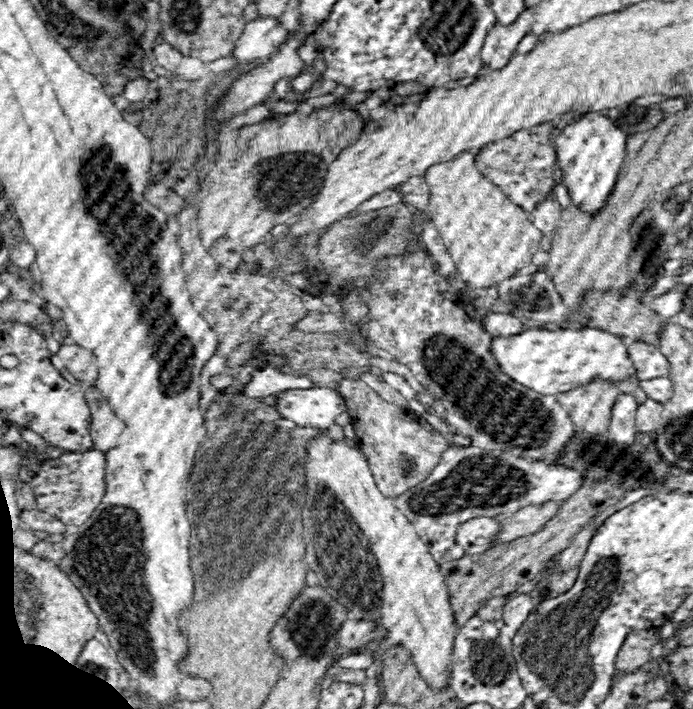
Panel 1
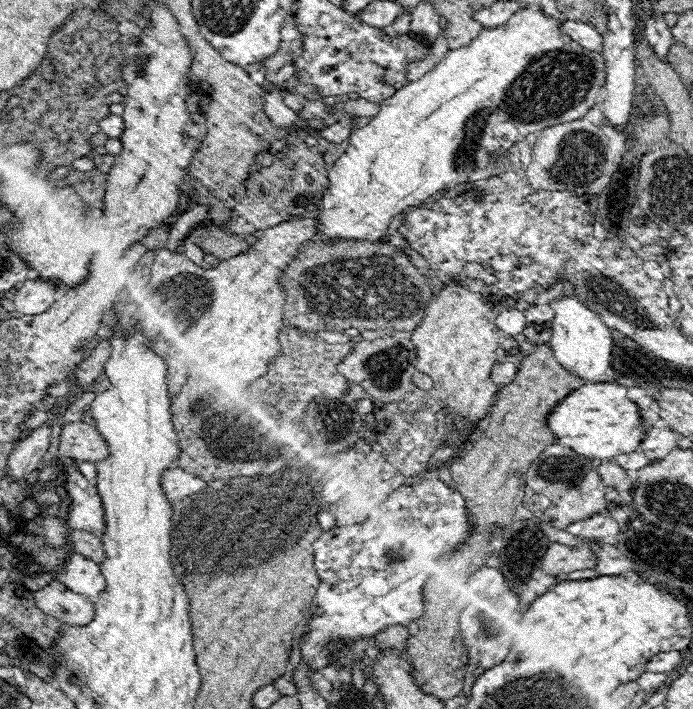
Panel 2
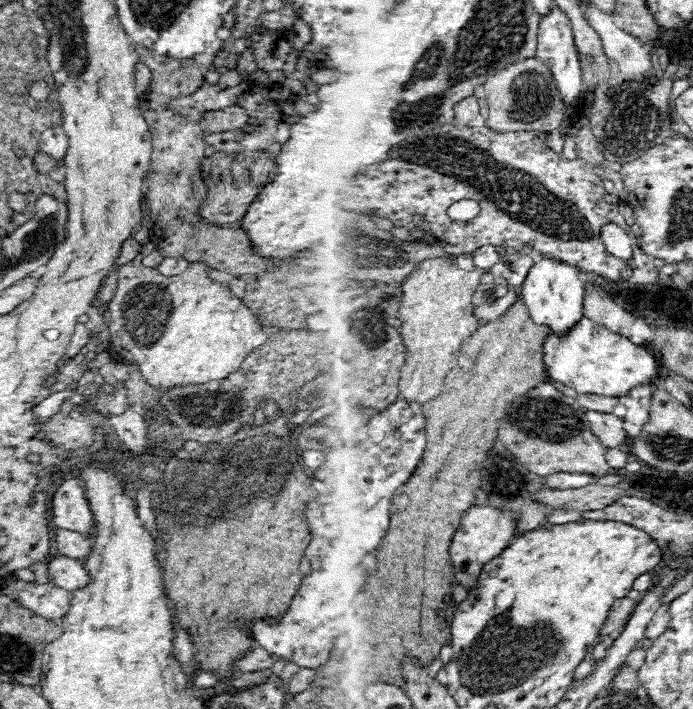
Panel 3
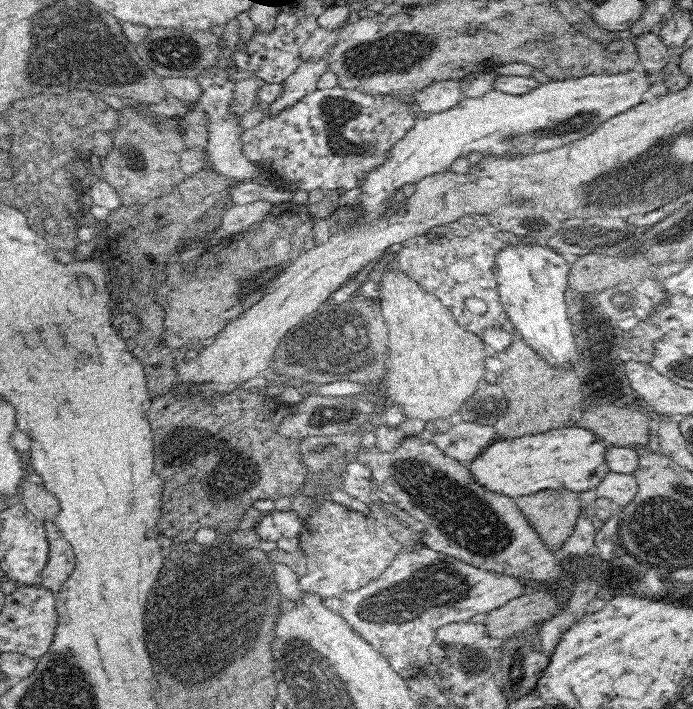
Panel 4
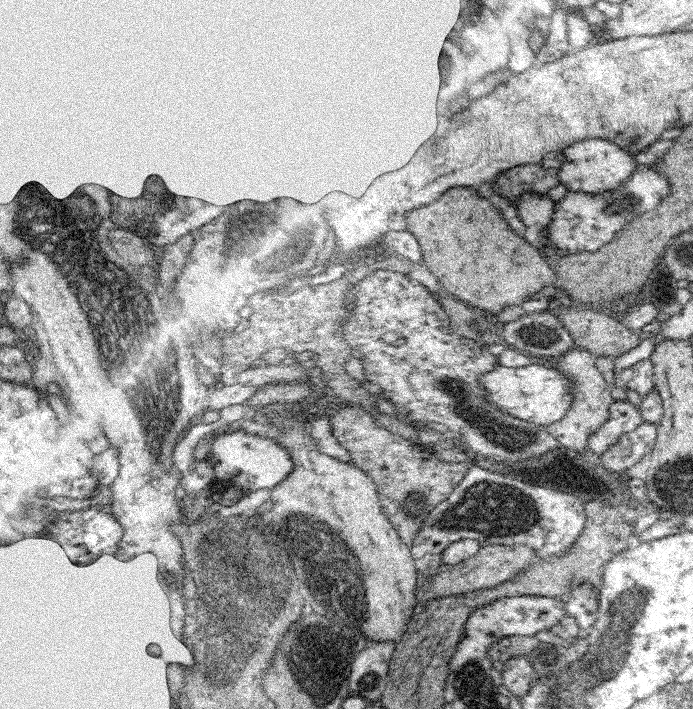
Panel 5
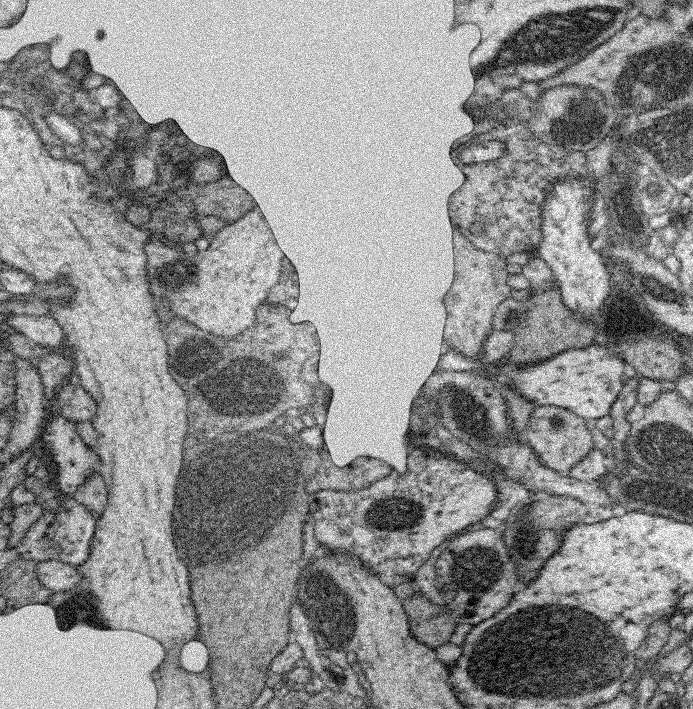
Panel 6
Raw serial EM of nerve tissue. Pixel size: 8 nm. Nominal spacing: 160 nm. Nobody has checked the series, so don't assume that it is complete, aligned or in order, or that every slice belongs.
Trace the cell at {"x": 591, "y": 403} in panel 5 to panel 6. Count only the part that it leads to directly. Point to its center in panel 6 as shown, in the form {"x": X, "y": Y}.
{"x": 561, "y": 440}

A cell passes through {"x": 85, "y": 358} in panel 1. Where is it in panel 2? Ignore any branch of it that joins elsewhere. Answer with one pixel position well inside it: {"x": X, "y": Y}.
{"x": 80, "y": 442}

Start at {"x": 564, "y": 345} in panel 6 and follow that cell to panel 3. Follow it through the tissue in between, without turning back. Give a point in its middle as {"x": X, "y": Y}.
{"x": 408, "y": 612}

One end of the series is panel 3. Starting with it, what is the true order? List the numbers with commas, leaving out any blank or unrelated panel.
3, 2, 6, 4, 1, 5

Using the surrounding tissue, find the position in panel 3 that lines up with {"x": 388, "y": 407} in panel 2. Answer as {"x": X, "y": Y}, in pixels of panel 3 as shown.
{"x": 356, "y": 354}

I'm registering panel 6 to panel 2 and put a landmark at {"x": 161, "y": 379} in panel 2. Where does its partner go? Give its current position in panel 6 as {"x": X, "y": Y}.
{"x": 152, "y": 341}

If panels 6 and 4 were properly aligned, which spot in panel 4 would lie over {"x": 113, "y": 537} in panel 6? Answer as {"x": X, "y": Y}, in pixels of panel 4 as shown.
{"x": 86, "y": 631}

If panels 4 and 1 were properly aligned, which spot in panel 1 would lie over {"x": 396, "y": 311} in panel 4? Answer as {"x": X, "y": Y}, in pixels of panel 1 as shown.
{"x": 455, "y": 208}

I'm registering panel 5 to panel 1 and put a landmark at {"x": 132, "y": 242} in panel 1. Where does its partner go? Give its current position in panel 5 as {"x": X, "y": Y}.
{"x": 120, "y": 295}

